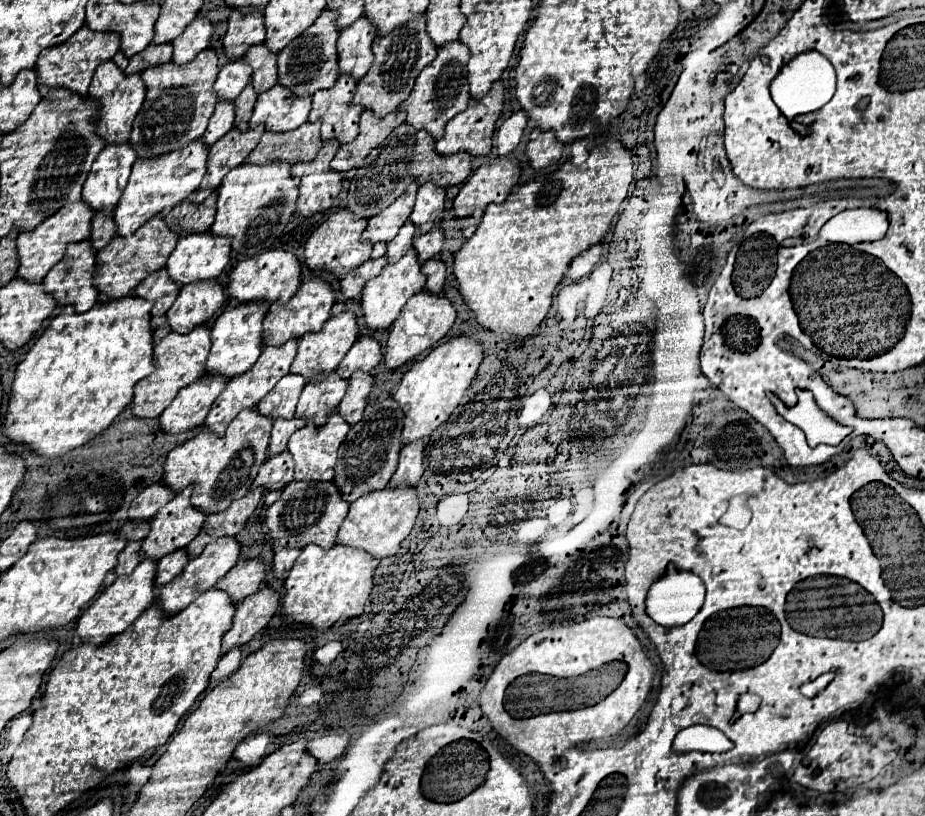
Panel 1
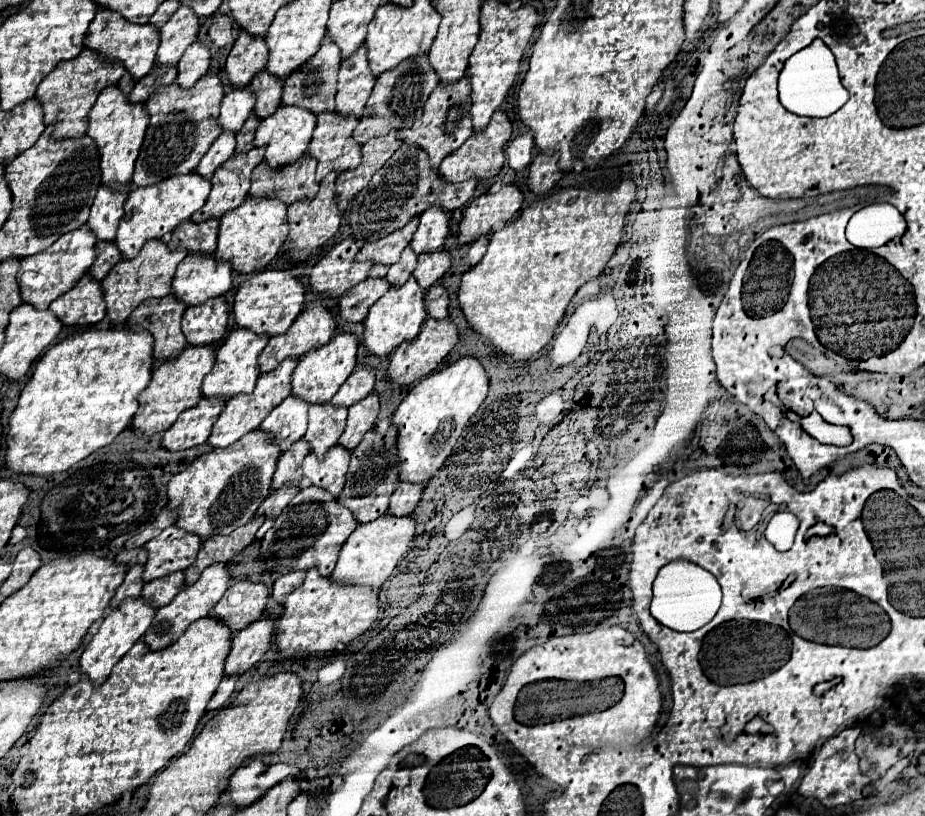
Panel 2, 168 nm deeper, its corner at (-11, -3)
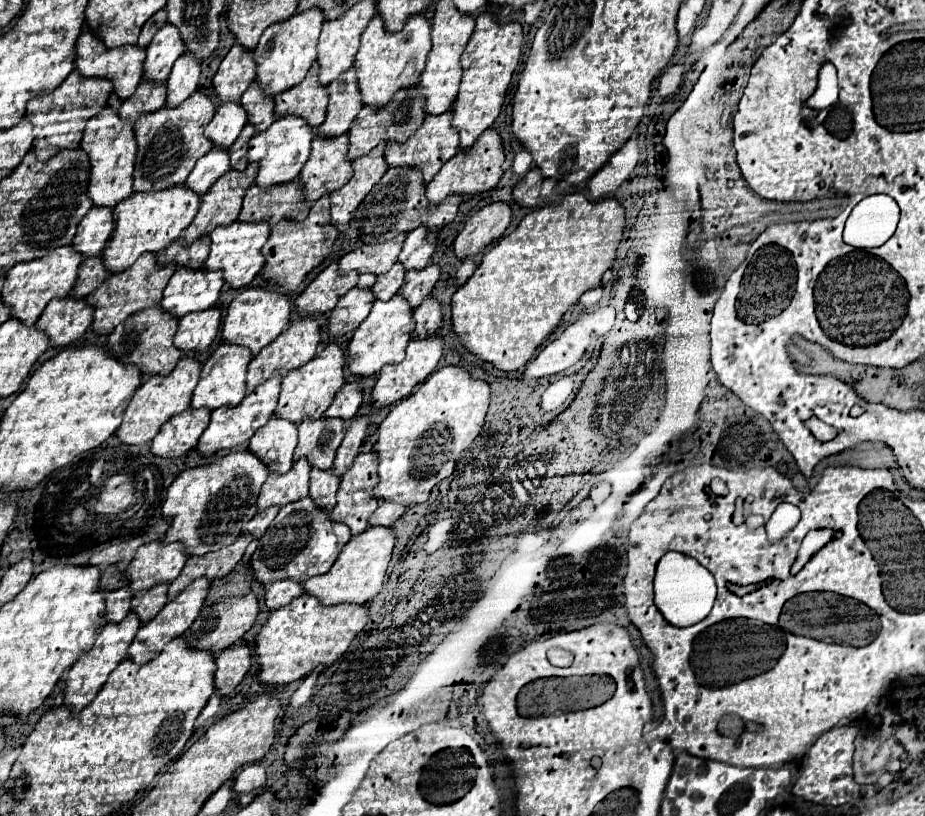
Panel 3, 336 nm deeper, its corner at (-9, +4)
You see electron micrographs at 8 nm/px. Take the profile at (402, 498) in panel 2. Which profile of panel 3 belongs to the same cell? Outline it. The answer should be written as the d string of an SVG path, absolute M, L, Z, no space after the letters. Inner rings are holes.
M382 500L380 508L370 516L368 522L370 522L372 526L374 526L374 524L392 526L404 512L406 512L406 506L402 506L402 504L398 504L398 502L386 502L386 500Z

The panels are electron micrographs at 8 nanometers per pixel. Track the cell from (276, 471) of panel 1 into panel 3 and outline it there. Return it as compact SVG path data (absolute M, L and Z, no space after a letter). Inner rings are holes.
M270 506L270 510L262 510L262 512L258 512L250 522L246 522L246 532L250 532L254 538L260 538L264 532L266 532L266 528L268 528L268 524L274 520L274 516L278 514L278 506Z

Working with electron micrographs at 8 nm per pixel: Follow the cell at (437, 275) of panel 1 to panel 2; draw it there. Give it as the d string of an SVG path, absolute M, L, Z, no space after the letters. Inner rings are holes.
M436 283L432 289L428 289L424 297L424 307L426 307L428 319L446 319L448 317L448 291L440 283Z

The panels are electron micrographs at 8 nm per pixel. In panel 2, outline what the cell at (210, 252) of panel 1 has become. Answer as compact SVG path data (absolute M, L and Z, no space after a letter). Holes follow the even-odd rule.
M184 257L172 281L172 295L186 307L222 297L232 287L232 265L208 257Z

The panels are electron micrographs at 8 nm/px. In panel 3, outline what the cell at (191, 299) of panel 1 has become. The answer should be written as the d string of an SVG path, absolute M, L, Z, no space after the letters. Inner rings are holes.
M218 308L200 310L194 314L186 314L186 318L180 318L174 344L180 350L202 352L214 342L218 332L220 332L220 310Z

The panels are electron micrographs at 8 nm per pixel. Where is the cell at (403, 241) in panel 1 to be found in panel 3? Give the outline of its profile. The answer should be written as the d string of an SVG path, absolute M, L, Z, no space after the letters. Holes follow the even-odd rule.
M396 262L386 274L380 274L380 276L378 276L376 284L372 286L374 296L376 296L378 300L388 300L388 298L392 298L392 296L400 290L400 286L402 286L402 282L404 282L404 274L406 274L406 270L402 270L402 262Z

